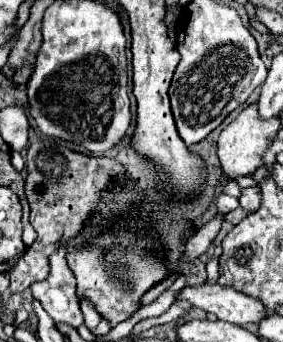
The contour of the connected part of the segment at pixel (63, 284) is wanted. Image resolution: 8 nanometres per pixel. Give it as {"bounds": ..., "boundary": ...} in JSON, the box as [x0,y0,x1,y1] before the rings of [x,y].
{"bounds":[32,244,84,326],"boundary":[[[60,244],[60,250],[56,254],[52,254],[52,258],[50,258],[48,278],[32,284],[32,294],[44,306],[44,310],[50,314],[50,318],[54,322],[64,322],[64,324],[70,324],[70,326],[82,326],[84,314],[80,310],[80,302],[78,302],[78,296],[76,296],[76,278],[74,278],[72,270],[68,268],[64,254],[66,254],[66,246]]]}

